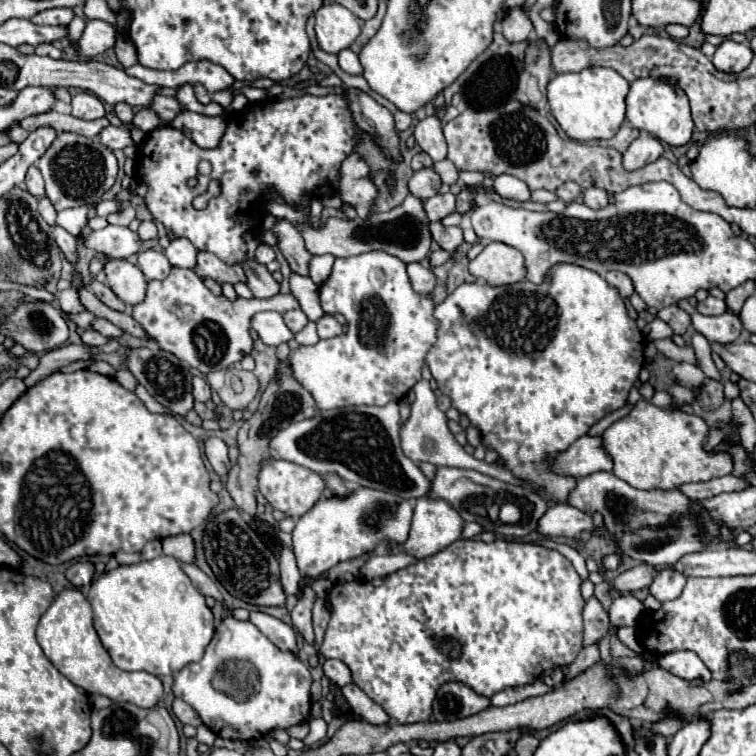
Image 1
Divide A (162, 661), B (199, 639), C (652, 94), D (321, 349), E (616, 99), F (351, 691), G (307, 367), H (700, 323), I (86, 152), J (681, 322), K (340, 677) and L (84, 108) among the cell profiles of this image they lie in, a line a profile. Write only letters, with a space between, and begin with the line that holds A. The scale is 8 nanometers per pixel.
A B
C
D G
E
F
H
I
J
K
L

